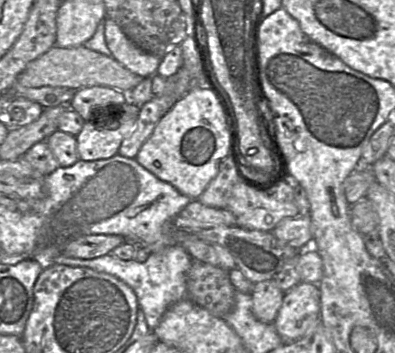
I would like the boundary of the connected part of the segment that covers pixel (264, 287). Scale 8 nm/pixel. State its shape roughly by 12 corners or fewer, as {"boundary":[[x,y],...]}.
{"boundary":[[274,278],[255,284],[252,313],[274,323],[285,293]]}

